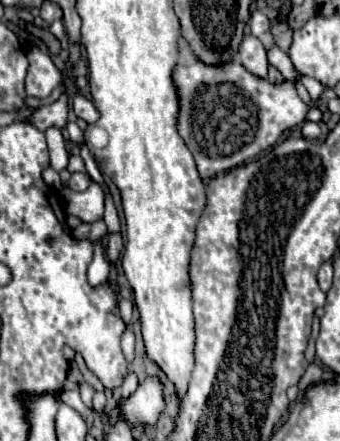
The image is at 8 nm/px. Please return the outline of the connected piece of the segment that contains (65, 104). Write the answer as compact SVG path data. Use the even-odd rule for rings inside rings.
M65 95L57 99L57 105L45 105L35 109L29 123L33 123L39 131L45 131L49 127L65 127L67 111L69 111L69 97Z

